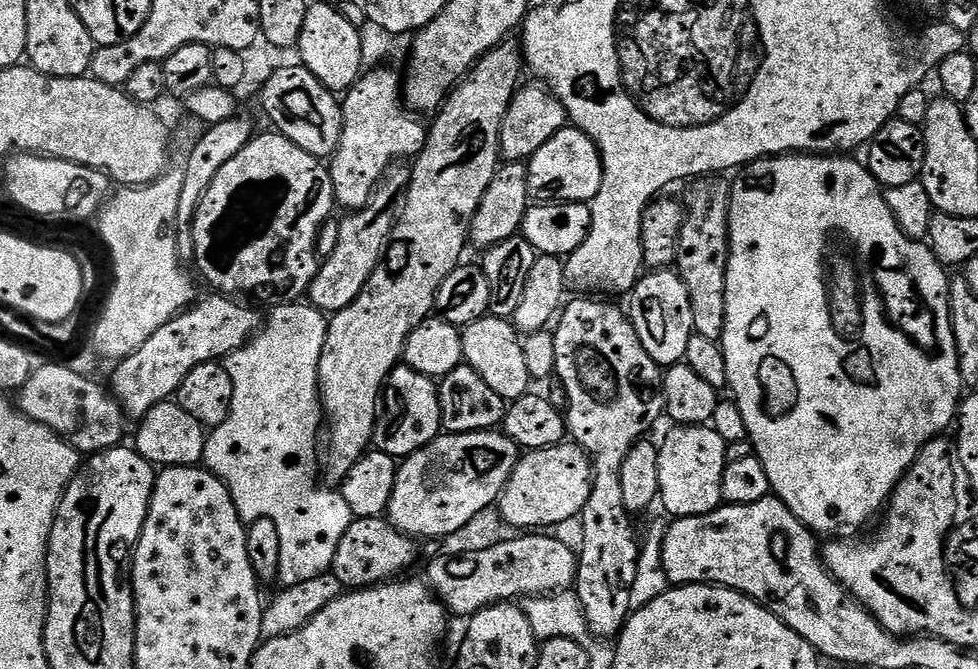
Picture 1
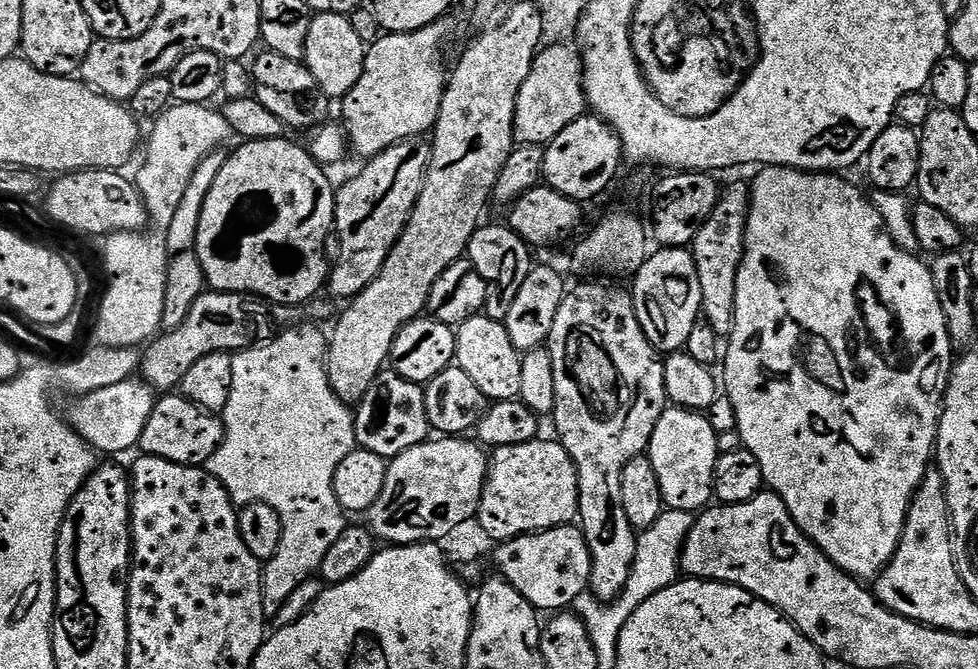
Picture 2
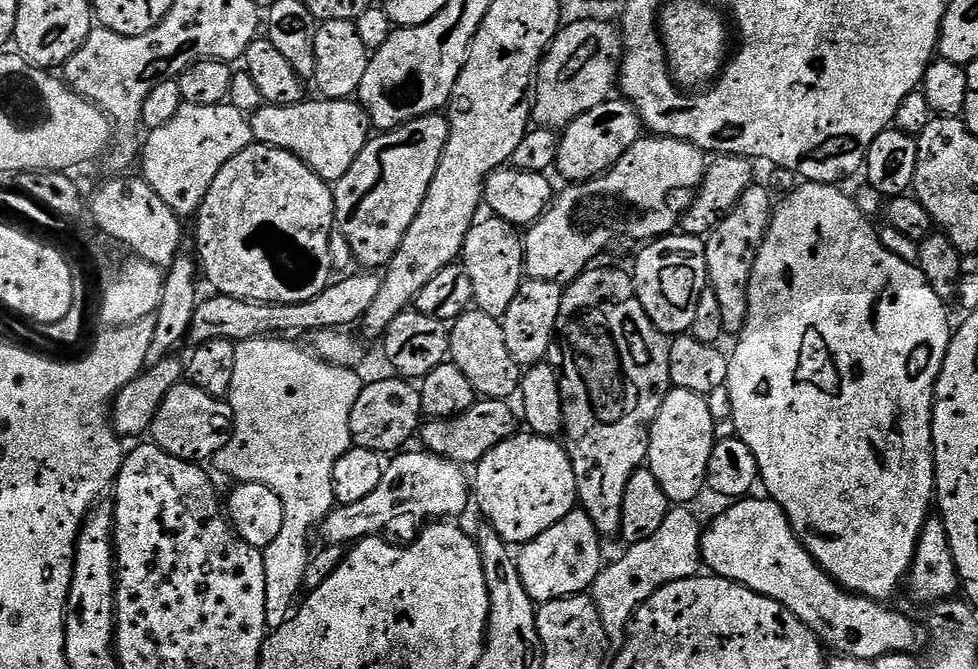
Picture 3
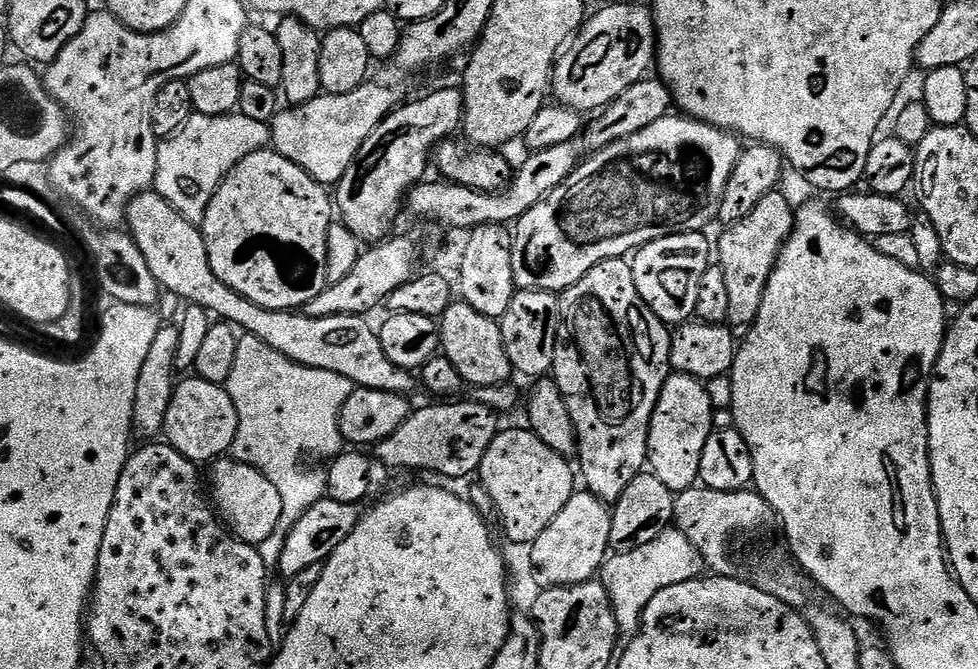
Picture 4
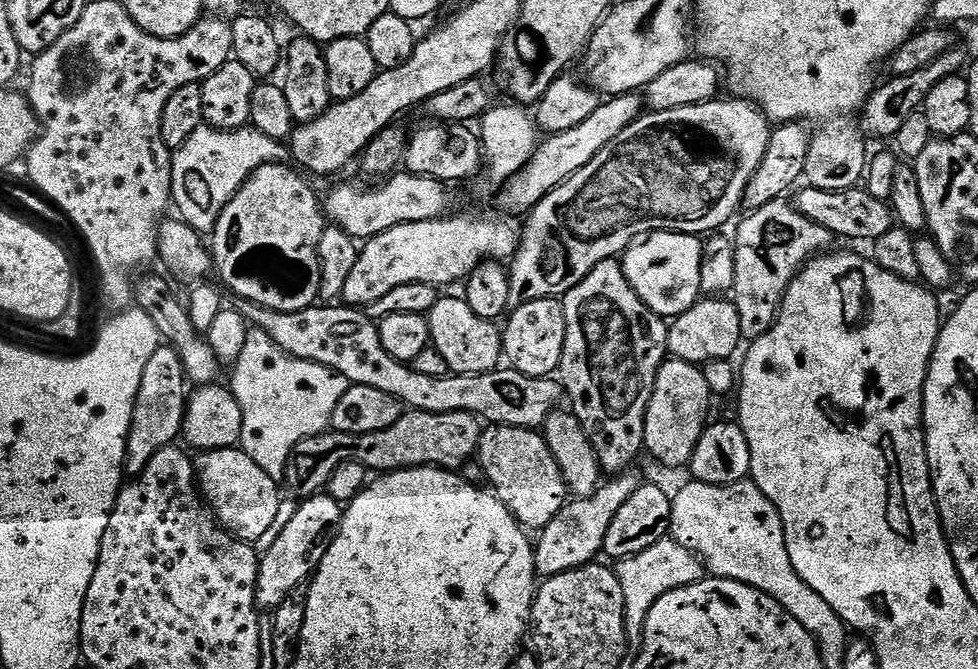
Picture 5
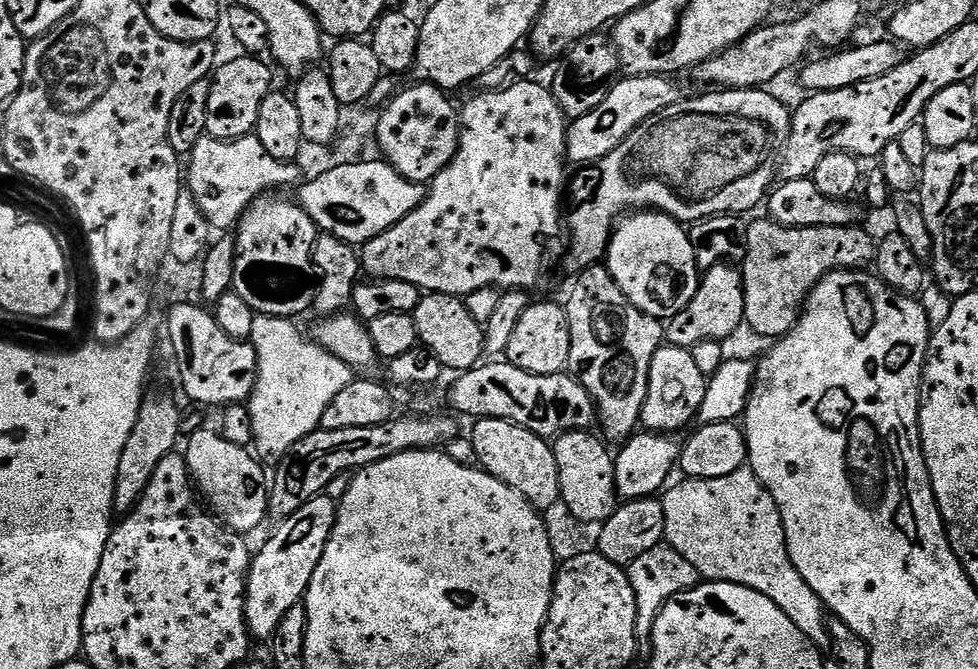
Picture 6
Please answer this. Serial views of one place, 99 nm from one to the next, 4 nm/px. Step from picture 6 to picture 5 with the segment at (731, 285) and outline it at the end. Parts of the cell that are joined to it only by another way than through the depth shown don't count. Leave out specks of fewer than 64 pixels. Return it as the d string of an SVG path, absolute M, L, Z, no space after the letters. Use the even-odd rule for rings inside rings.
M701 298L694 306L690 306L690 310L686 310L668 324L668 356L674 360L690 362L697 366L715 360L732 360L735 352L741 351L740 344L742 348L742 322L738 322L738 310L728 298Z

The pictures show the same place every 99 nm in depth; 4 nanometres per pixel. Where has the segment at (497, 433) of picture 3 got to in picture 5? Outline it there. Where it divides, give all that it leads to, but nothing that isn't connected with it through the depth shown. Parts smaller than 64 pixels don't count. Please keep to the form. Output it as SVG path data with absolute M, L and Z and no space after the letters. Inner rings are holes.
M415 410L405 411L394 426L386 426L386 430L374 434L342 434L329 430L294 446L284 467L282 484L299 498L317 495L342 462L358 462L376 474L397 472L403 468L460 470L477 455L481 431L480 417L471 416L468 412L434 414Z

